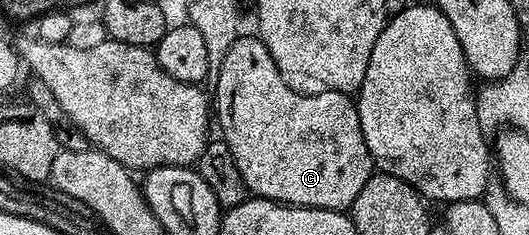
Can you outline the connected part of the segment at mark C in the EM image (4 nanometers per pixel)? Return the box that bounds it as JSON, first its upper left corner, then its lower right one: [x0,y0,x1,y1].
[212,36,376,210]

